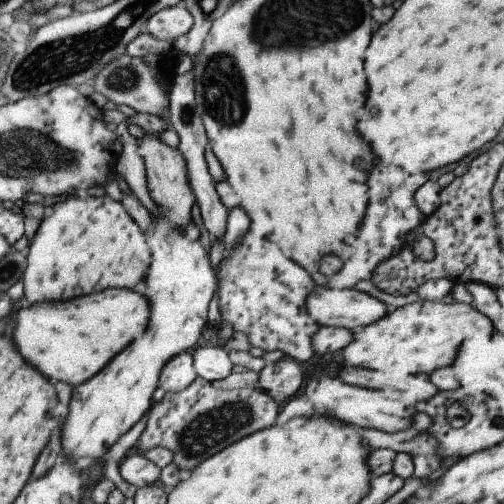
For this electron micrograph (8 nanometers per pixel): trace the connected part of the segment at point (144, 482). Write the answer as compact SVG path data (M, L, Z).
M131 451L124 456L119 463L119 469L122 478L138 489L160 483L162 470L140 452Z

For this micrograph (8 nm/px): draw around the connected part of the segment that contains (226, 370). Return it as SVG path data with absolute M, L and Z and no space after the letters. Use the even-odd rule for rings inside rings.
M203 342L192 350L194 370L198 377L214 382L232 374L232 364L223 347L208 347Z

